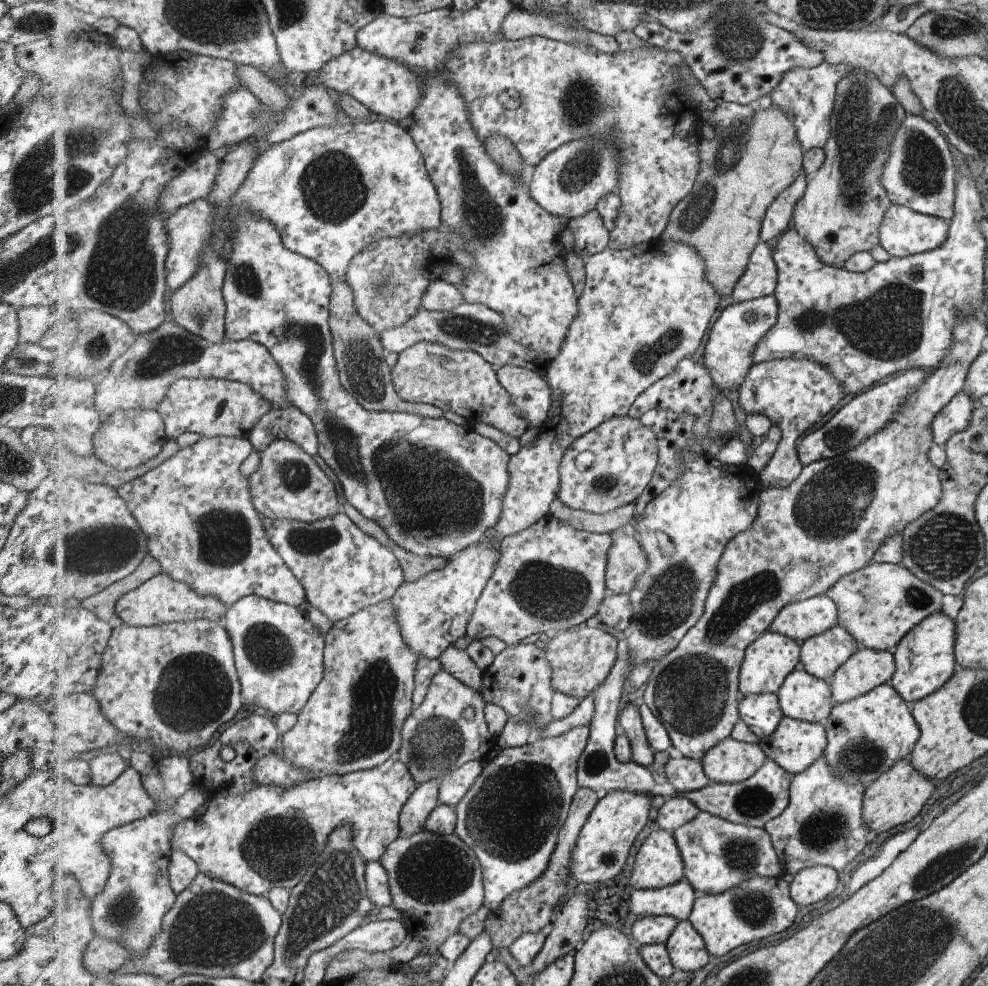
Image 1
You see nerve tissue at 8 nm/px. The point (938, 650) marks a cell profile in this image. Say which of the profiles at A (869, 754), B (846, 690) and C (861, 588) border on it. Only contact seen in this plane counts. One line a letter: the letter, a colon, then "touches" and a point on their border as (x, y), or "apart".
A: touches (897, 691)
B: touches (895, 664)
C: touches (914, 627)

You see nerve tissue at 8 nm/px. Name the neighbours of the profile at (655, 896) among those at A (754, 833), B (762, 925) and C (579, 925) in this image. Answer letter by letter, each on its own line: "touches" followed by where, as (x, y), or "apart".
A: touches (692, 886)
B: touches (693, 906)
C: apart

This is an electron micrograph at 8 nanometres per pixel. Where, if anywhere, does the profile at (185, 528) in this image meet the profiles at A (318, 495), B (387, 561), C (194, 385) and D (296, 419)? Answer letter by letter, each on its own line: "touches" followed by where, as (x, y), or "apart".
A: touches (251, 497)
B: touches (282, 558)
C: touches (224, 435)
D: touches (252, 442)

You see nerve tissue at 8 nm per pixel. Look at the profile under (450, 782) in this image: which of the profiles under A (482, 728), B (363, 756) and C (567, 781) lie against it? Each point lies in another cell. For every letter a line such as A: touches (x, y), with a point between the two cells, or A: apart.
A: touches (459, 766)
B: apart
C: touches (472, 786)

